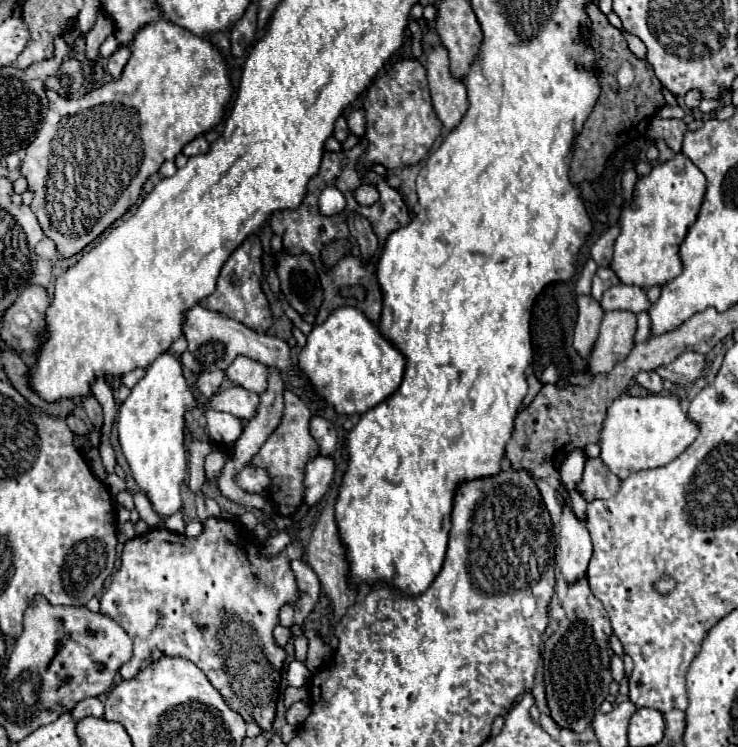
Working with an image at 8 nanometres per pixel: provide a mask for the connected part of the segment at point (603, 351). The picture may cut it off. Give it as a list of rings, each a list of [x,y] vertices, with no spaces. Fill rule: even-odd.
[[[608,311],[602,319],[598,339],[590,351],[588,371],[592,375],[608,373],[614,367],[614,363],[618,363],[618,359],[624,359],[630,353],[630,349],[634,347],[634,341],[632,341],[634,331],[636,331],[636,315],[634,313],[630,313],[630,311]]]

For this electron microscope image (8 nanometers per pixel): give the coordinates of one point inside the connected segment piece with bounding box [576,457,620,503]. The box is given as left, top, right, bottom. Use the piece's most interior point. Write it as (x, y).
(597, 483)

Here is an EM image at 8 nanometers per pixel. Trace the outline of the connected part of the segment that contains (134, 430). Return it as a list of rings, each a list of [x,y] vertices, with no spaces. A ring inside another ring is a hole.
[[[164,351],[156,361],[146,369],[146,375],[136,383],[128,399],[118,411],[118,437],[130,471],[136,483],[146,491],[154,511],[158,515],[170,517],[180,505],[180,485],[187,473],[187,461],[184,446],[184,415],[192,409],[202,409],[210,419],[210,441],[214,449],[224,449],[224,445],[234,443],[242,433],[242,421],[230,413],[214,411],[210,403],[200,403],[188,385],[182,365],[176,355]]]

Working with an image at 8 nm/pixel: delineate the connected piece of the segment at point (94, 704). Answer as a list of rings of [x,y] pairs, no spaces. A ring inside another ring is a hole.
[[[88,697],[88,699],[82,699],[74,709],[72,709],[72,717],[78,721],[86,715],[94,715],[94,717],[102,717],[104,715],[104,705],[98,697]]]

